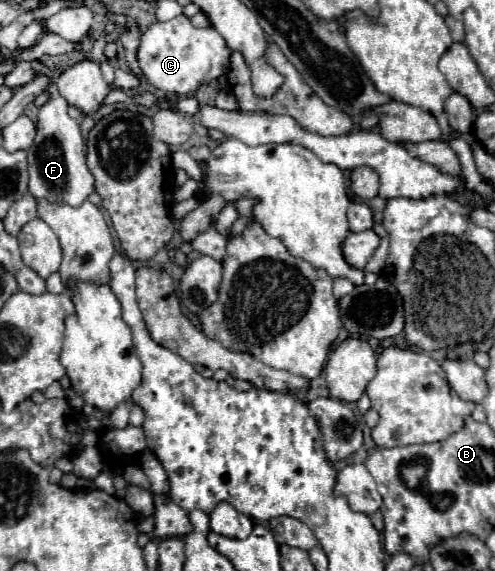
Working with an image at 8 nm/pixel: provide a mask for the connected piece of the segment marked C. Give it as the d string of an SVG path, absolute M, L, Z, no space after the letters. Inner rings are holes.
M177 16L167 22L153 22L141 36L137 60L145 78L159 90L187 96L193 94L199 86L213 82L229 70L231 50L213 28L195 28L187 16Z

